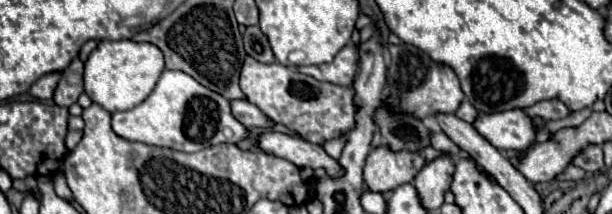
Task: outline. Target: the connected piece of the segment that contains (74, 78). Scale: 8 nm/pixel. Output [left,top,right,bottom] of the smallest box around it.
[54,57,84,107]

